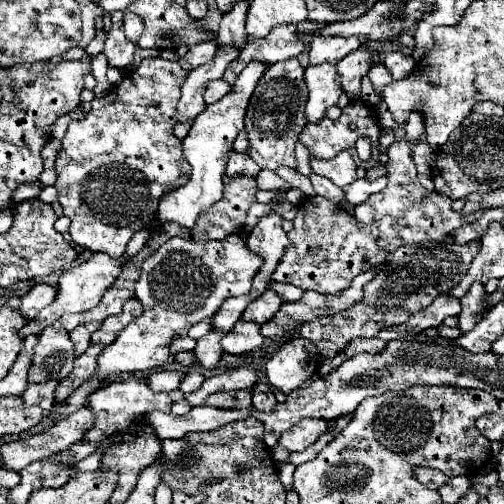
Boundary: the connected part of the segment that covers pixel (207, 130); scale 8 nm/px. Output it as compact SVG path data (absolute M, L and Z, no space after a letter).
M249 62L241 70L241 74L239 74L237 82L231 86L231 90L221 100L209 104L201 114L197 114L187 138L183 140L183 154L193 168L191 178L185 186L181 186L179 190L173 190L171 194L165 194L161 198L159 212L157 212L157 224L177 222L185 228L191 228L191 226L195 226L197 216L201 212L209 210L221 198L227 156L233 148L235 136L239 134L239 130L243 130L243 118L245 118L245 108L249 104L249 98L267 68L269 68L269 64L265 64L265 62Z

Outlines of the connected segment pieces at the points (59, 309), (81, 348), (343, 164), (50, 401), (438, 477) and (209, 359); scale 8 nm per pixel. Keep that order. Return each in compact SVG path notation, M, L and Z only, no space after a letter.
M95 252L87 262L79 264L79 266L73 266L73 268L67 268L61 278L59 278L59 294L55 298L55 302L51 306L47 306L39 318L35 320L29 320L27 326L21 330L21 338L29 336L29 334L39 334L45 326L57 322L63 314L75 314L75 312L85 312L85 310L91 310L95 304L101 302L103 294L113 286L115 278L121 274L121 260L119 258L111 258L109 254L105 252Z
M87 322L87 324L81 324L75 330L71 330L71 340L75 344L75 356L79 356L87 350L87 346L91 342L91 334L95 330L99 330L99 326L101 326L101 322Z
M347 152L339 154L337 158L331 158L331 160L319 160L315 156L309 156L309 164L315 174L329 178L333 184L337 184L341 188L351 184L353 180L357 180L357 164L353 162L353 158Z
M47 380L41 384L29 384L23 392L23 400L29 402L29 406L43 406L45 410L51 410L55 404L55 388L59 380Z
M419 468L417 478L427 488L441 488L441 486L445 486L449 482L447 474L443 474L441 470L433 470L433 468Z
M211 330L207 336L197 340L195 356L197 356L197 360L201 362L201 366L205 370L213 370L215 364L219 362L219 358L221 358L221 354L223 354L223 348L221 348L219 340L221 340L219 330Z

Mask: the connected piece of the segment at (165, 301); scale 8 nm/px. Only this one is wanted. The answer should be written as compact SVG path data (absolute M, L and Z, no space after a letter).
M231 234L231 238L223 242L213 240L213 242L203 242L203 244L189 242L179 236L167 240L157 252L153 252L143 262L141 278L135 282L135 294L143 302L145 312L139 318L135 318L131 326L127 326L123 334L119 334L119 338L103 350L103 354L99 354L97 372L113 380L113 378L119 378L121 374L137 374L137 372L147 372L147 370L163 366L169 358L171 342L175 338L187 336L189 328L197 324L199 320L213 316L227 298L247 294L251 290L251 280L255 272L259 270L259 266L261 266L261 258L247 250L247 244L243 238L239 238L239 234Z

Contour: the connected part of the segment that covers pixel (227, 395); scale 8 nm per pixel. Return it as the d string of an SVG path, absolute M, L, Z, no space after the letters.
M251 390L215 392L207 396L207 404L211 406L251 406Z

